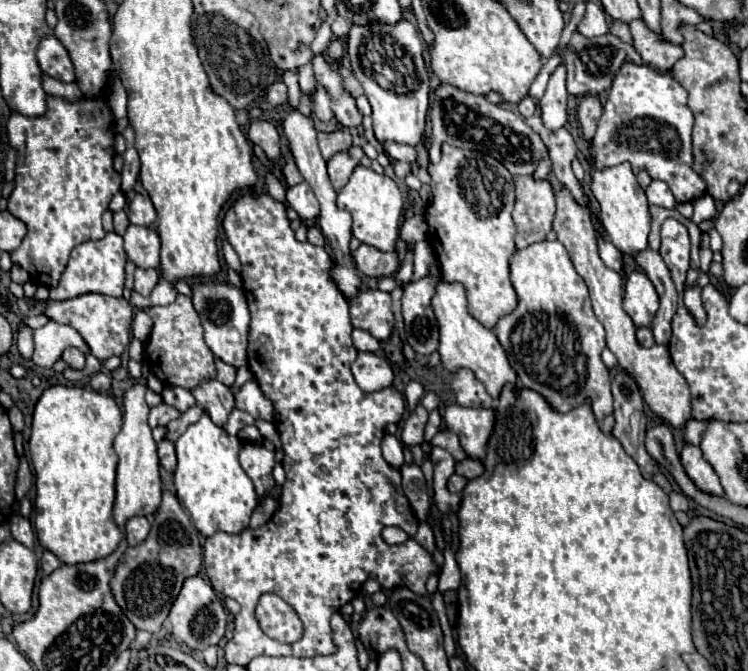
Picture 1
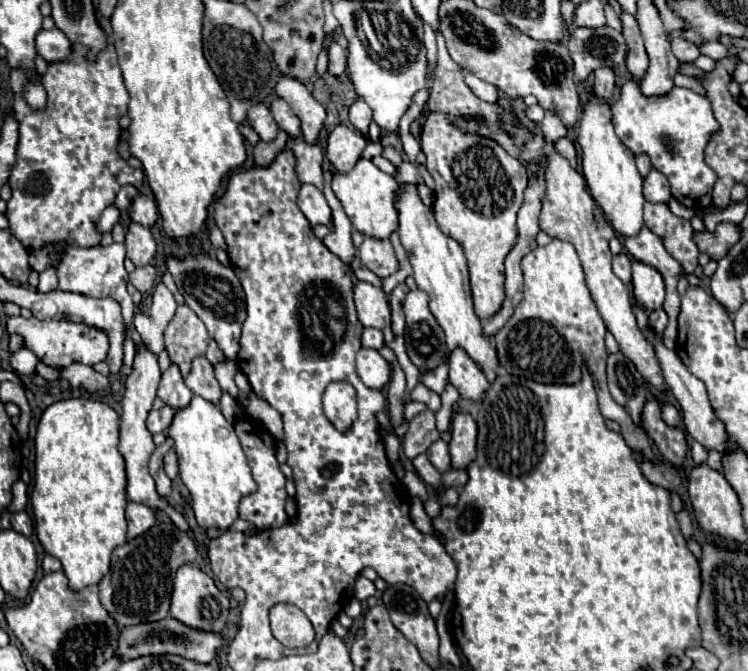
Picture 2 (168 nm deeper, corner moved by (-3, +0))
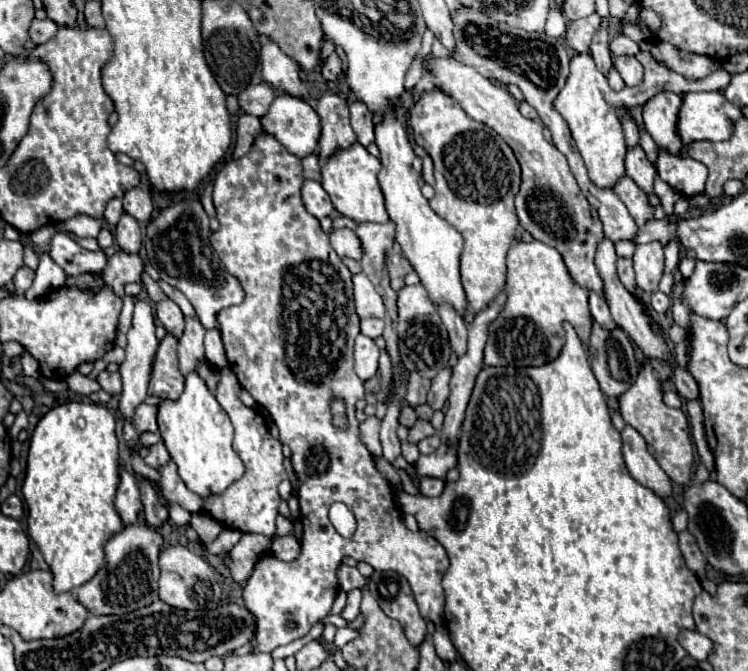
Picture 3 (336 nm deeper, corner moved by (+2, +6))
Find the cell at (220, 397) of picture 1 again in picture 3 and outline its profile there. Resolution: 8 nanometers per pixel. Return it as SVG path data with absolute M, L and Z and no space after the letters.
M186 318L186 328L178 340L178 362L184 376L198 370L198 364L204 362L204 326L198 320Z

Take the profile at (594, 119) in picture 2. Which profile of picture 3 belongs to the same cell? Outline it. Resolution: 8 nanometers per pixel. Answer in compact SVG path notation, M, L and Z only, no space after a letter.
M642 50L640 54L636 55L636 58L644 67L642 84L638 84L634 88L624 88L622 92L614 92L614 90L610 90L608 80L602 76L602 72L596 68L590 54L572 56L570 78L556 98L556 110L568 122L574 142L578 146L578 152L582 154L584 164L588 168L588 176L590 176L592 184L598 188L614 188L616 182L620 182L626 176L626 168L624 168L626 144L624 144L620 120L616 116L618 106L630 108L636 104L644 104L644 100L648 100L650 96L656 94L656 88L668 88L670 92L676 92L676 94L704 92L704 90L720 90L722 92L732 80L732 74L728 74L726 70L716 70L706 78L690 80L686 76L680 76L674 70L668 70L668 68L656 64L656 60L652 58L652 54L648 50Z

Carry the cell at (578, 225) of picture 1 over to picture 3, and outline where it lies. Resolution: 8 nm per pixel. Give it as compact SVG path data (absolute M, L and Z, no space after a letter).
M434 58L430 72L434 74L436 84L454 100L458 100L464 112L472 116L472 120L496 130L516 154L516 160L522 168L522 186L516 194L516 212L520 218L520 226L536 240L554 246L562 254L570 276L582 288L596 292L600 298L606 298L604 282L594 264L596 248L604 240L600 218L596 216L596 210L590 206L586 196L580 192L566 156L544 138L544 124L524 118L518 110L518 102L508 92L508 88L490 82L474 68L460 64L454 58Z

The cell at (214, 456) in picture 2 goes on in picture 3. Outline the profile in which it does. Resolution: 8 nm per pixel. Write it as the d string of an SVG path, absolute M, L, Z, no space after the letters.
M198 374L186 376L186 390L178 400L162 400L158 406L158 428L162 440L178 466L178 474L200 498L222 494L232 482L244 476L244 464L232 448L234 428L214 394Z

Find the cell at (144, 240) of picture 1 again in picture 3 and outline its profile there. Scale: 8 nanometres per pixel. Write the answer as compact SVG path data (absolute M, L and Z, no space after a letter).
M122 214L120 222L116 226L116 242L122 252L138 254L138 250L142 246L142 232L140 232L138 222L132 216Z

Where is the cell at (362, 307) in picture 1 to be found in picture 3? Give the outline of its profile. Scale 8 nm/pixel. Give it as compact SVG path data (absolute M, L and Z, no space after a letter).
M364 272L354 276L354 304L360 318L384 318L384 302Z

